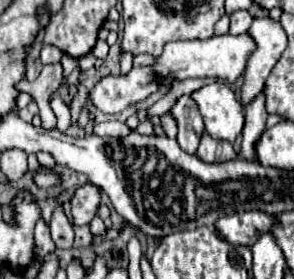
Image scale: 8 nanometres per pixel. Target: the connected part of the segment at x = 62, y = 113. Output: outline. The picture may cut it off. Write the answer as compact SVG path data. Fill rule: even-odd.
M53 98L51 100L51 108L53 108L55 116L57 116L57 130L65 132L71 126L71 114L69 114L67 104L61 98Z

